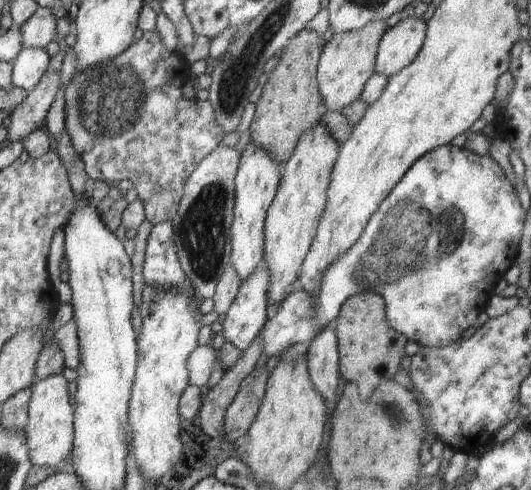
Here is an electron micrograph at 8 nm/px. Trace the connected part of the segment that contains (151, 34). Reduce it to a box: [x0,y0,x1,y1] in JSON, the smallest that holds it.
[65,28,224,225]

